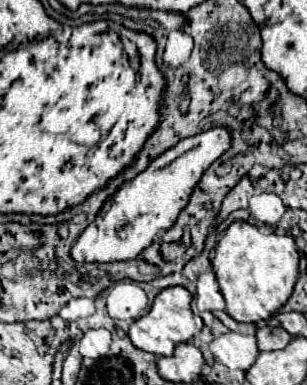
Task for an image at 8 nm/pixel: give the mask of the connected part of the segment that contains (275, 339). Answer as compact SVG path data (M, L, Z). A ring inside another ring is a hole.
M260 327L256 331L258 339L258 349L260 351L274 351L274 349L284 349L290 343L290 335L282 327Z

